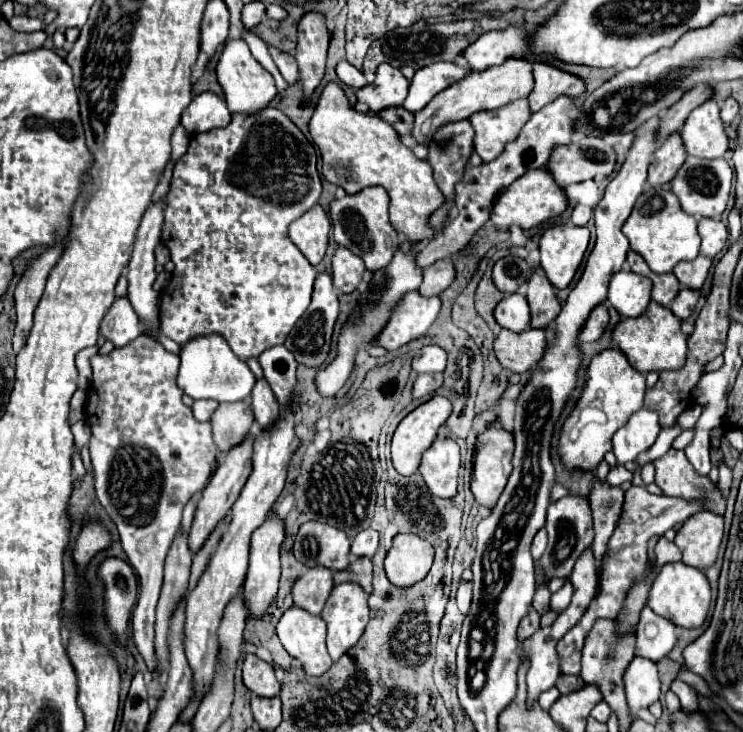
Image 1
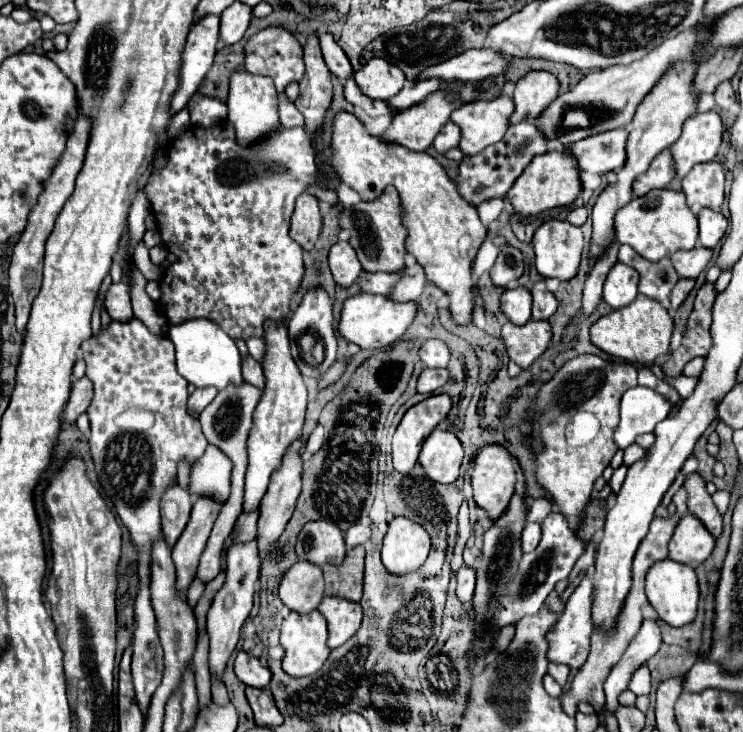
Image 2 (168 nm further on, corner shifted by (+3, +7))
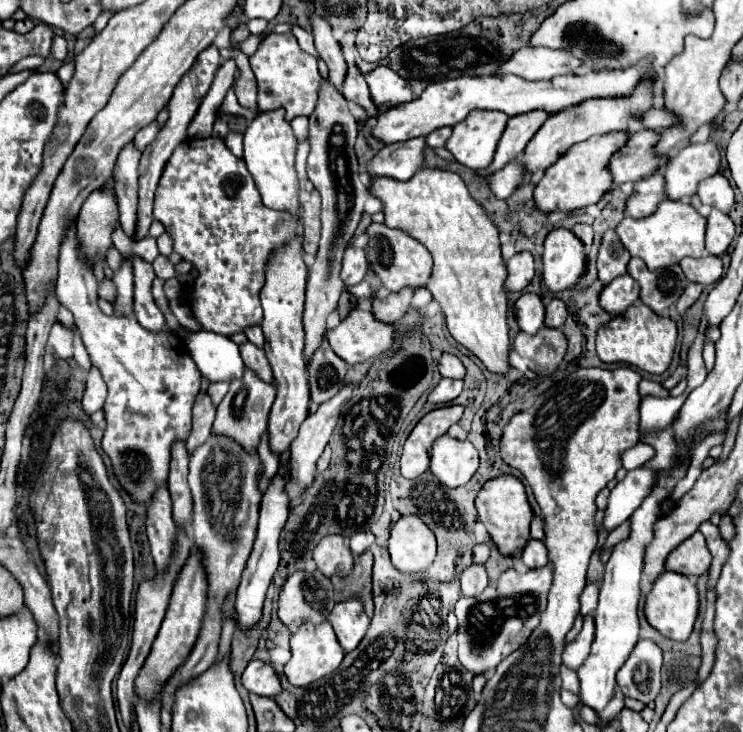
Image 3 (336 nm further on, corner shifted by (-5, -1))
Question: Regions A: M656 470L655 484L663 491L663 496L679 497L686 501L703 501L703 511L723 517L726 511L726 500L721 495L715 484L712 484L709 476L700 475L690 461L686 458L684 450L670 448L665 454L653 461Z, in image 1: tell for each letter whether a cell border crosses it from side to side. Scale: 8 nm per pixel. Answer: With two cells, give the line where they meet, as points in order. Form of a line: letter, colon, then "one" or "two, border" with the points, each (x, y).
A: one

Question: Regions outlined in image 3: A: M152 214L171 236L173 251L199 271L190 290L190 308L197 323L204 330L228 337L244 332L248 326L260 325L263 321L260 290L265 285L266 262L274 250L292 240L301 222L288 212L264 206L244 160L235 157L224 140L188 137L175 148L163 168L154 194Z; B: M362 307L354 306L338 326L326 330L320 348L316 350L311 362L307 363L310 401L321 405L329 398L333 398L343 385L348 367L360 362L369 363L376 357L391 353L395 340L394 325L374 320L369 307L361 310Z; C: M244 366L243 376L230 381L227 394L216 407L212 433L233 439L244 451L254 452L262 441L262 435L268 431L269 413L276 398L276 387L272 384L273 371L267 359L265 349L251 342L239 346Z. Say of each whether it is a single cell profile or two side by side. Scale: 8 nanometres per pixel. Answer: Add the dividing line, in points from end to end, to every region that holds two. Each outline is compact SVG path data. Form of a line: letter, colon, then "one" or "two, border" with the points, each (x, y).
A: one
B: two, border (324, 339), (330, 349), (348, 366)
C: two, border (246, 368), (249, 367), (261, 379), (271, 383)

